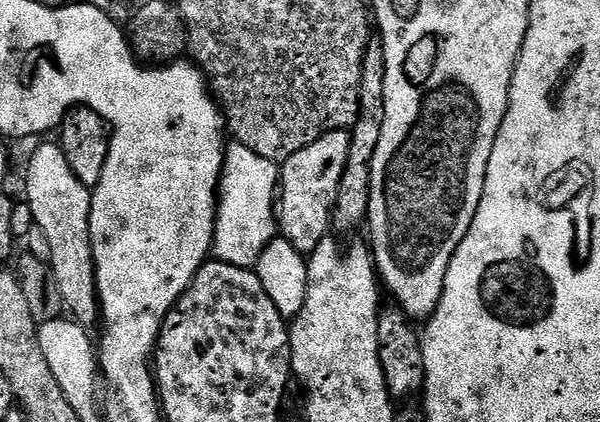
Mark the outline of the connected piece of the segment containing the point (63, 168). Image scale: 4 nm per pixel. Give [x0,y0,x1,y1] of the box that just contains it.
[25,144,100,326]

